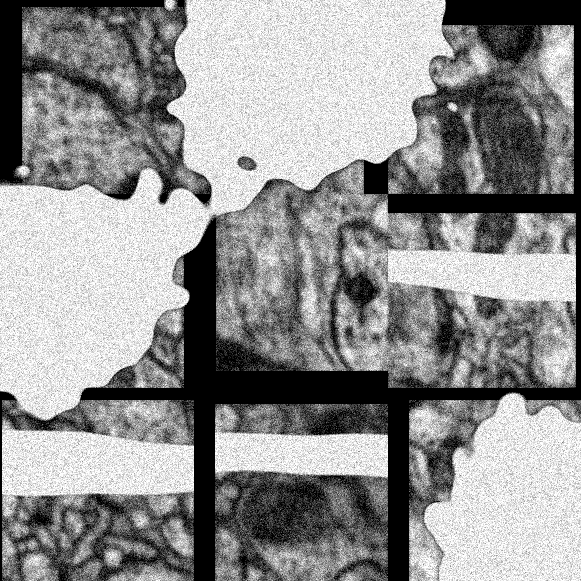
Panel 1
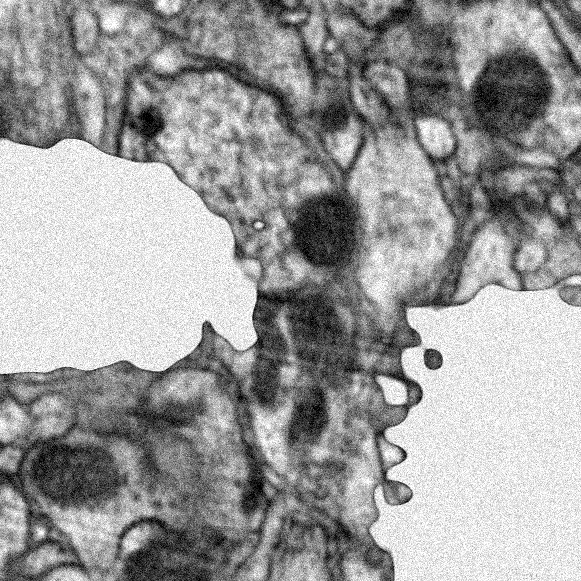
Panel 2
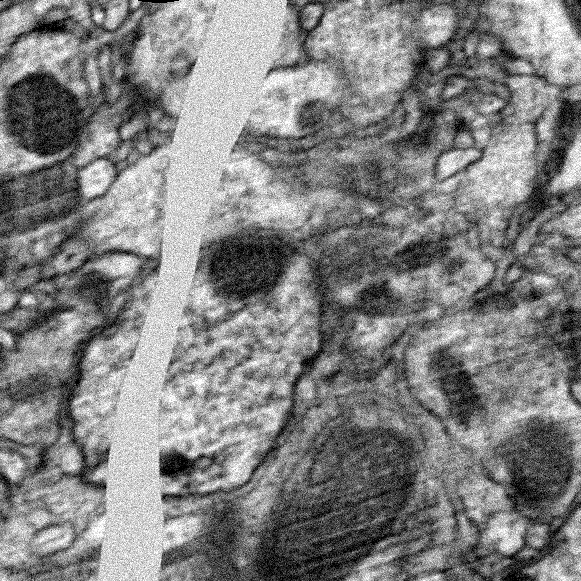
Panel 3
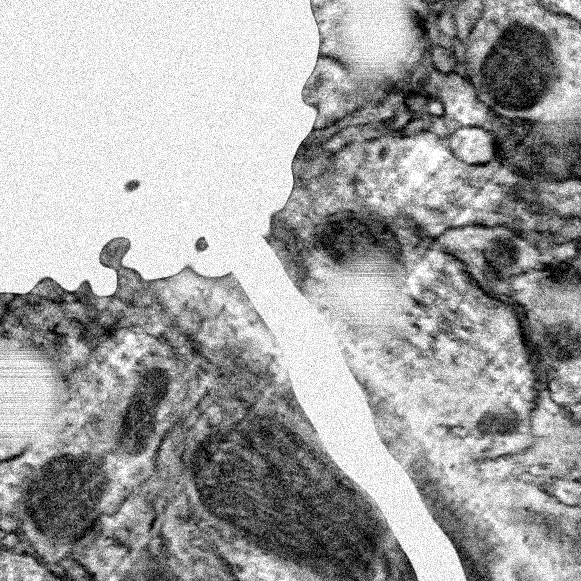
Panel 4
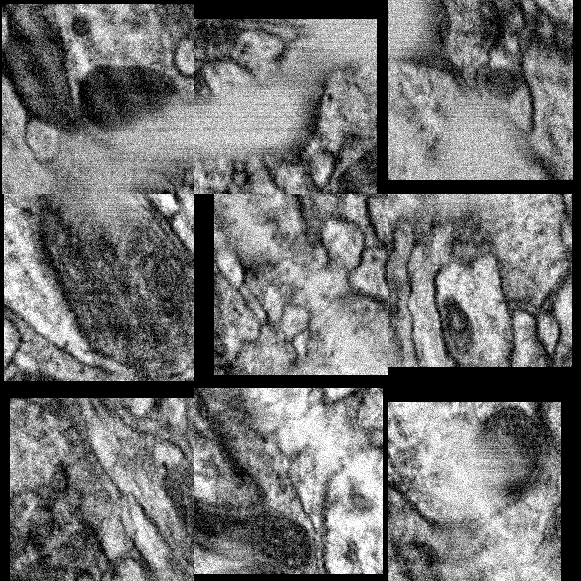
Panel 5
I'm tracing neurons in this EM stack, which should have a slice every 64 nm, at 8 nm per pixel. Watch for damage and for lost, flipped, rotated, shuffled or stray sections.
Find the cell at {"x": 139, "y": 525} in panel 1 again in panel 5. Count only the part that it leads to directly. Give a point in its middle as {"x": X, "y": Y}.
{"x": 346, "y": 240}

